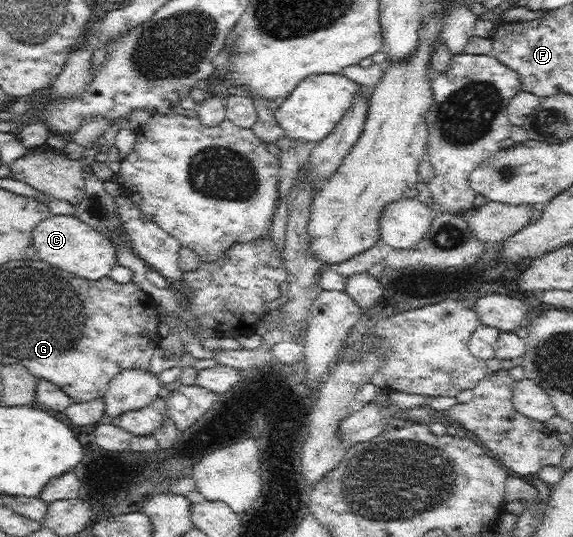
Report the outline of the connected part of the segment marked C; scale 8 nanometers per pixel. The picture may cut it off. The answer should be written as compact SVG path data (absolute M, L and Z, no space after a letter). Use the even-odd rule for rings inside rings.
M51 215L33 229L32 237L36 259L49 262L59 269L88 280L103 279L109 276L112 267L118 265L115 256L117 250L113 242L75 216Z

